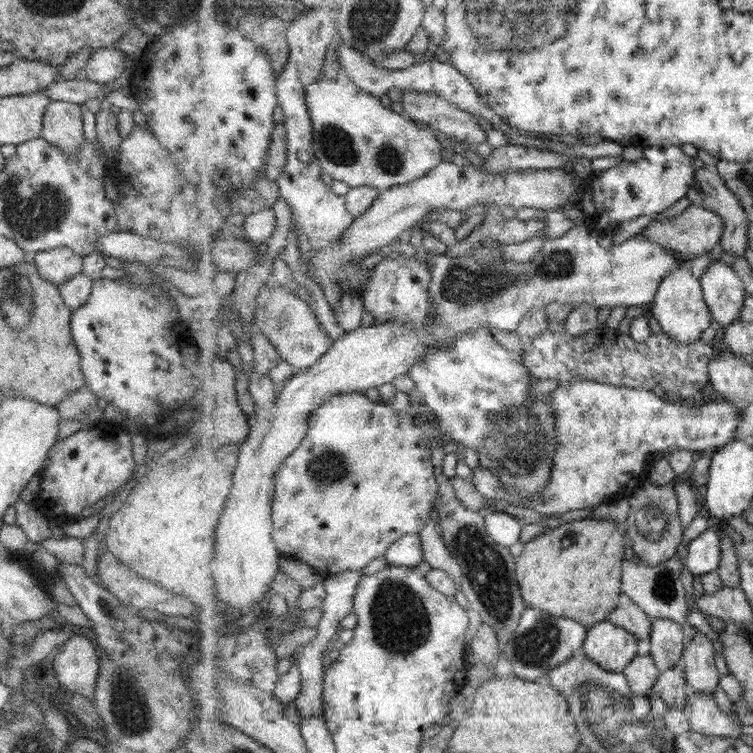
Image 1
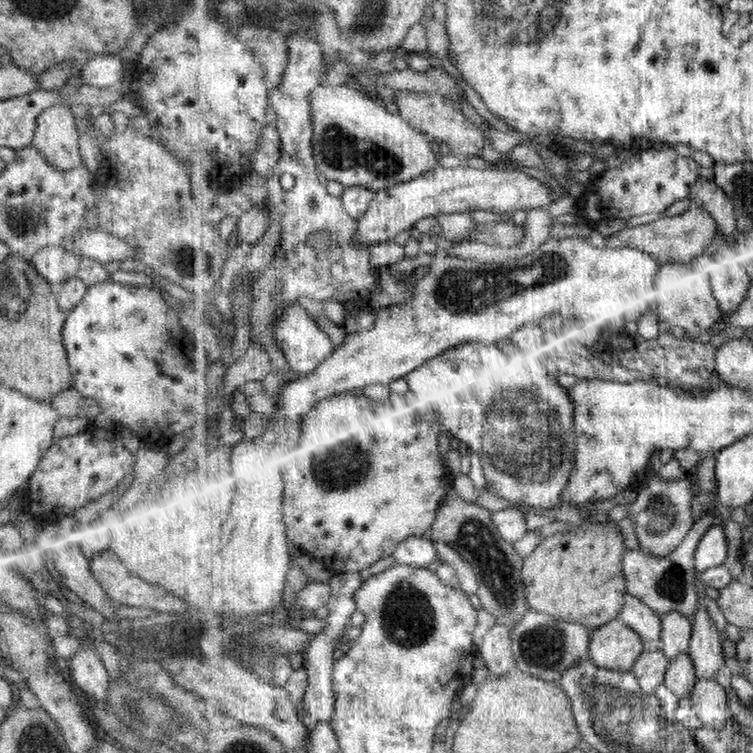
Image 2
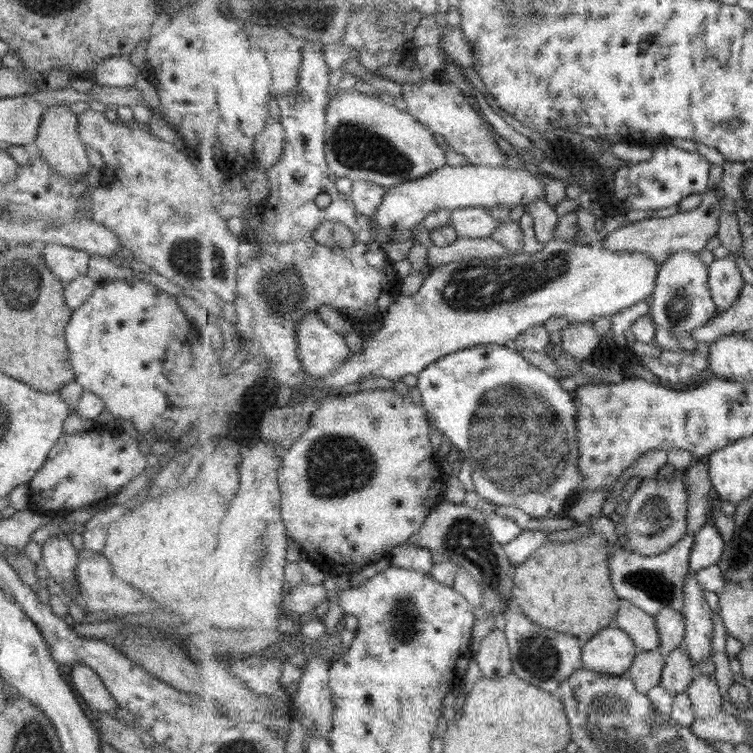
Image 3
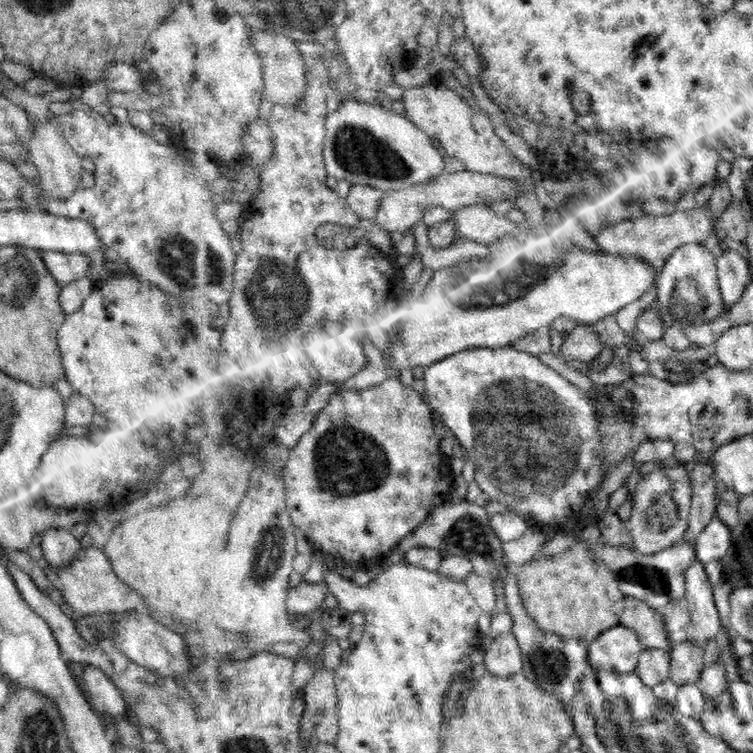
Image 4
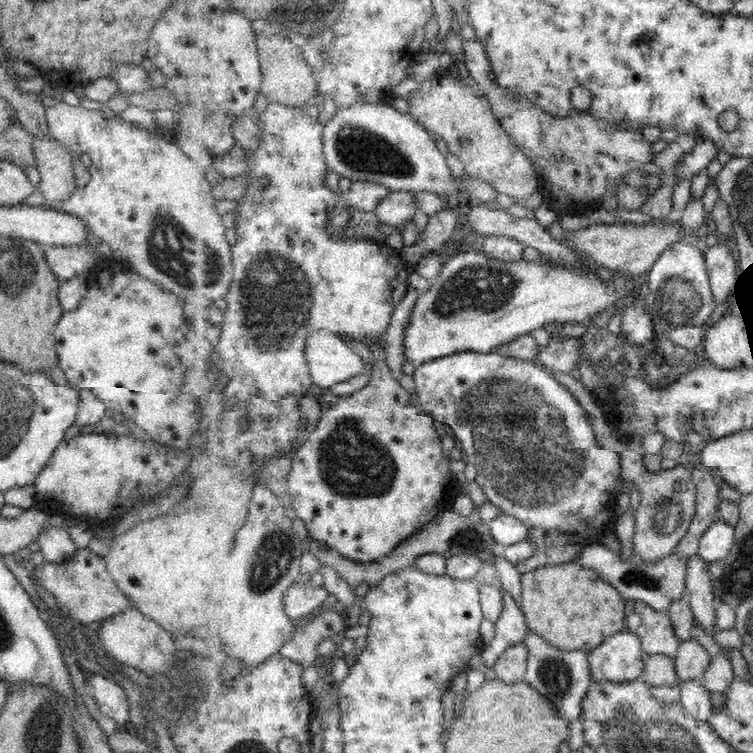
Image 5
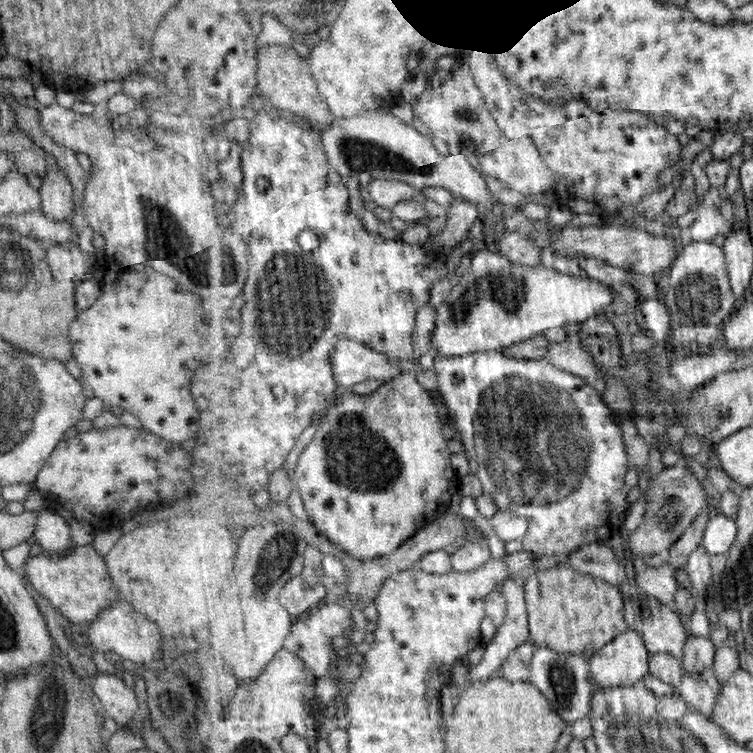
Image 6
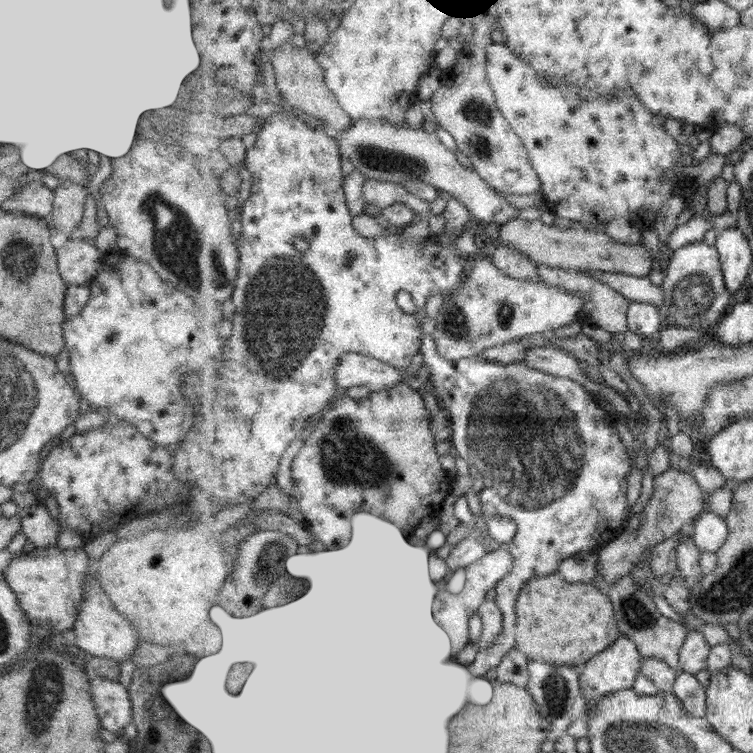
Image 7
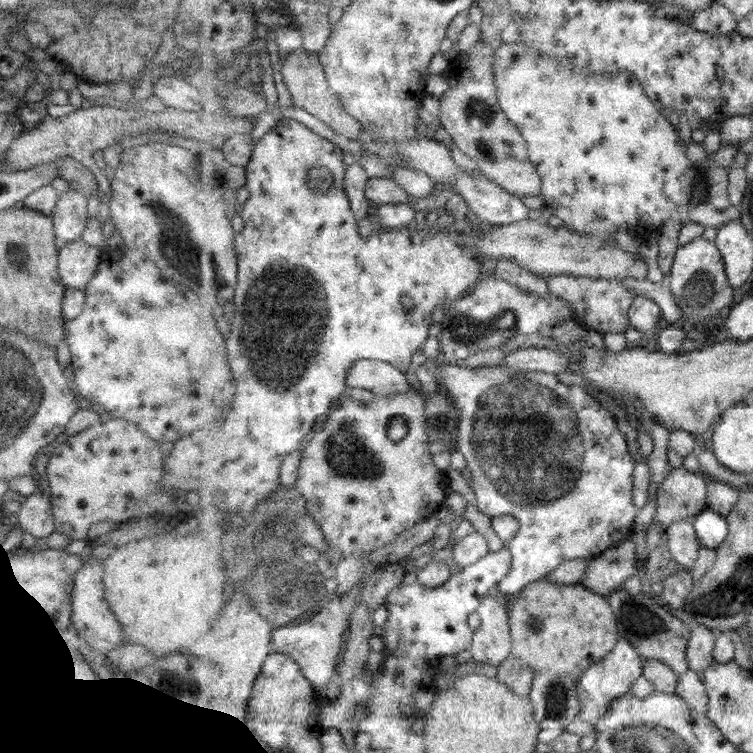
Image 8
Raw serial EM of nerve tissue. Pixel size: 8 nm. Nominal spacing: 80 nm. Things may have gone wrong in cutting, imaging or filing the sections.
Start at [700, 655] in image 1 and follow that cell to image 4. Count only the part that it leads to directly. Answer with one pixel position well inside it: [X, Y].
[704, 610]

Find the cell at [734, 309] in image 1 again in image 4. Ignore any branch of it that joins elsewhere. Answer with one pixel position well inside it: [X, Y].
[735, 273]

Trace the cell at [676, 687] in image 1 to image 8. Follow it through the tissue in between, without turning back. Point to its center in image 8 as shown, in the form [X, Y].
[702, 648]

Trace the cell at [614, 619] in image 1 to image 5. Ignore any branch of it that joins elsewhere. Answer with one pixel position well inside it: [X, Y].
[661, 638]

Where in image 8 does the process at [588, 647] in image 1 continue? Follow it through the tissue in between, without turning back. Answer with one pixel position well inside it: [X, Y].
[613, 677]

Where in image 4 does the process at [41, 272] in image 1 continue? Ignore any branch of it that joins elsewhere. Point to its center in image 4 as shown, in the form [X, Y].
[64, 267]

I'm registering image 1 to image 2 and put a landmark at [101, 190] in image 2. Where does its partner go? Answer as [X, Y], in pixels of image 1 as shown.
[107, 187]

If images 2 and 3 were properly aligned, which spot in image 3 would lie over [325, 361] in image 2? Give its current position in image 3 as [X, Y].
[331, 358]

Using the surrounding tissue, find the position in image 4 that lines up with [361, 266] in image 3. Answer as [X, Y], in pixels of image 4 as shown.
[356, 269]

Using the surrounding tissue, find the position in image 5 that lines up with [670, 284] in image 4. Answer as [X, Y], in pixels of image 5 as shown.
[657, 286]

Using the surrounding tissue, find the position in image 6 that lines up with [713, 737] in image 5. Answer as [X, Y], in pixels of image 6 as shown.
[714, 734]

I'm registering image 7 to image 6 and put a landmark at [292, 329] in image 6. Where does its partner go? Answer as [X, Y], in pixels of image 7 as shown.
[283, 331]

